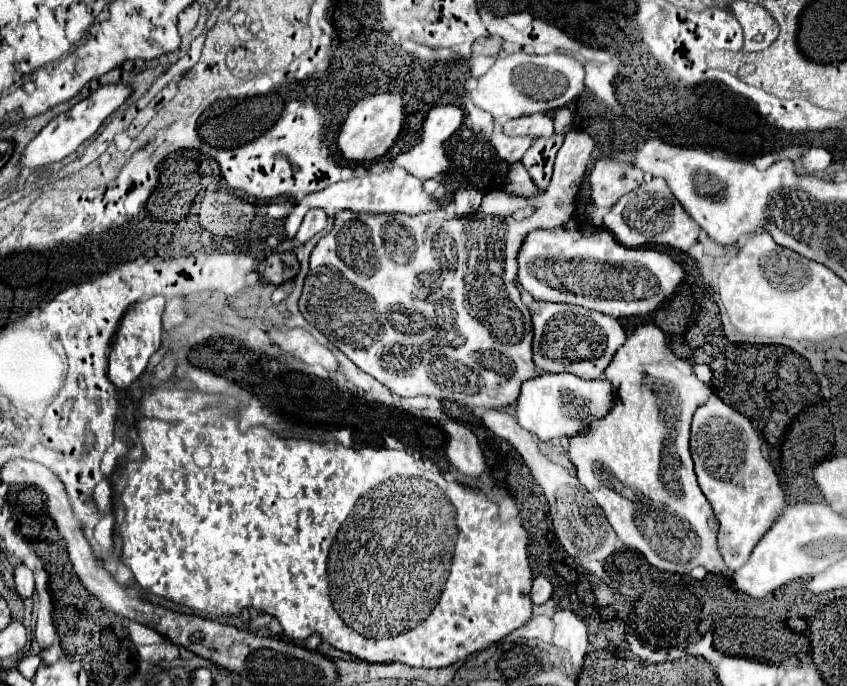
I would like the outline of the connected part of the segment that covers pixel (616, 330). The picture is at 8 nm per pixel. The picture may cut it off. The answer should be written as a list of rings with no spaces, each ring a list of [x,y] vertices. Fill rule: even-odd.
[[[534,300],[530,312],[534,322],[534,362],[544,372],[570,372],[588,380],[600,378],[626,340],[626,332],[616,318],[590,308]]]

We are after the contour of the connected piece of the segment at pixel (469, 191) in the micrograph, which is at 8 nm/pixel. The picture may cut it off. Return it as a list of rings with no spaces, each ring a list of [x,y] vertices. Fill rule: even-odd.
[[[462,182],[458,186],[458,190],[452,194],[452,202],[454,202],[454,212],[456,216],[468,216],[474,214],[474,210],[480,206],[482,194],[480,190],[476,190],[474,186]]]

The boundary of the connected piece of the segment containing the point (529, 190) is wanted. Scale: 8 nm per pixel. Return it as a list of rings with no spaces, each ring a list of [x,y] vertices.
[[[522,162],[512,164],[512,168],[508,172],[508,178],[506,178],[504,190],[512,192],[512,194],[518,194],[518,196],[534,196],[534,192],[538,192],[538,188],[530,180],[526,168],[522,166]]]

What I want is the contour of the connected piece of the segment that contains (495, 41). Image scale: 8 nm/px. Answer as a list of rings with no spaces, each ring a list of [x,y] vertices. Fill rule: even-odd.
[[[488,36],[488,38],[480,38],[480,40],[474,42],[472,54],[474,54],[474,56],[478,56],[478,54],[496,56],[500,48],[502,48],[502,38],[498,38],[498,36]]]

